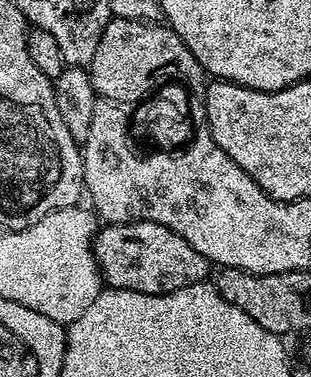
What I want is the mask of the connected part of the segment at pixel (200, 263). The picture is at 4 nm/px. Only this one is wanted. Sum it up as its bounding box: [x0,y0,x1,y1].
[92,221,210,295]

